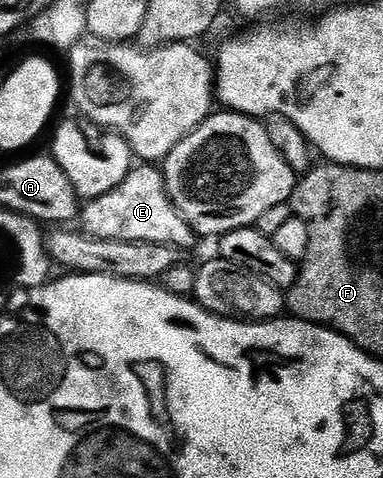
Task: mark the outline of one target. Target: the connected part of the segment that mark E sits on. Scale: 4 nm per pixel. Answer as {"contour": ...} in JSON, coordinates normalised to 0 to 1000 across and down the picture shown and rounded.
{"contour":[[[363,345],[326,368],[316,387],[258,416],[235,418],[214,435],[214,490],[243,500],[292,500],[295,504],[347,504],[350,508],[407,508],[433,517],[475,521],[514,506],[514,494],[465,450],[420,389],[420,366],[394,345]]]}

